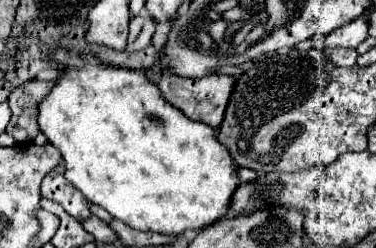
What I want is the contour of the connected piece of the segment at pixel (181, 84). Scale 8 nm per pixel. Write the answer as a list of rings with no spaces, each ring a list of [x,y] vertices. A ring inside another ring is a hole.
[[[164,73],[160,77],[160,81],[156,83],[156,87],[160,89],[162,97],[174,105],[176,109],[180,109],[186,117],[194,119],[194,121],[202,121],[210,127],[218,127],[222,123],[222,115],[224,115],[224,109],[226,109],[226,101],[230,97],[230,89],[234,87],[234,79],[232,77],[226,77],[226,75],[206,75],[206,77],[200,77],[200,79],[186,79],[186,77],[178,77],[178,75],[168,75]],[[200,103],[208,103],[208,111],[210,113],[202,113],[198,111],[198,105]]]

